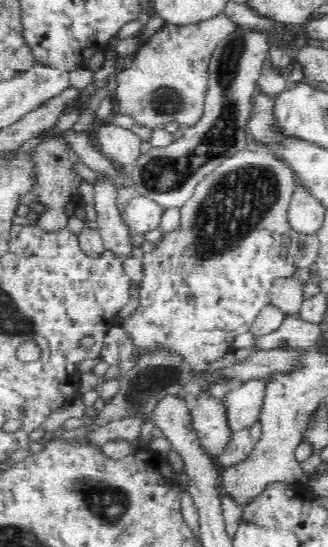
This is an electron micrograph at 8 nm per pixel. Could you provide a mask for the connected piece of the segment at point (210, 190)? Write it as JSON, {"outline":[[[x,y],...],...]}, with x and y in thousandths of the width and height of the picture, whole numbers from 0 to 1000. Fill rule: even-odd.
{"outline":[[[756,269],[692,287],[671,302],[659,303],[659,309],[649,309],[616,325],[616,331],[598,336],[585,360],[549,380],[552,400],[543,419],[503,426],[476,444],[476,453],[442,463],[433,472],[439,508],[424,528],[427,558],[399,576],[384,580],[372,594],[396,607],[396,616],[409,622],[405,654],[439,636],[454,640],[470,633],[500,629],[500,633],[518,633],[524,640],[537,640],[549,651],[561,651],[567,664],[579,665],[598,682],[622,682],[634,671],[646,671],[665,656],[677,656],[689,645],[710,638],[713,616],[759,605],[762,594],[799,570],[799,563],[823,558],[817,537],[841,512],[890,506],[902,495],[890,484],[890,470],[909,463],[909,459],[896,459],[896,448],[915,444],[921,428],[884,411],[878,382],[905,336],[902,314],[872,293],[860,293],[860,285],[841,285],[829,276],[765,276]]]}

